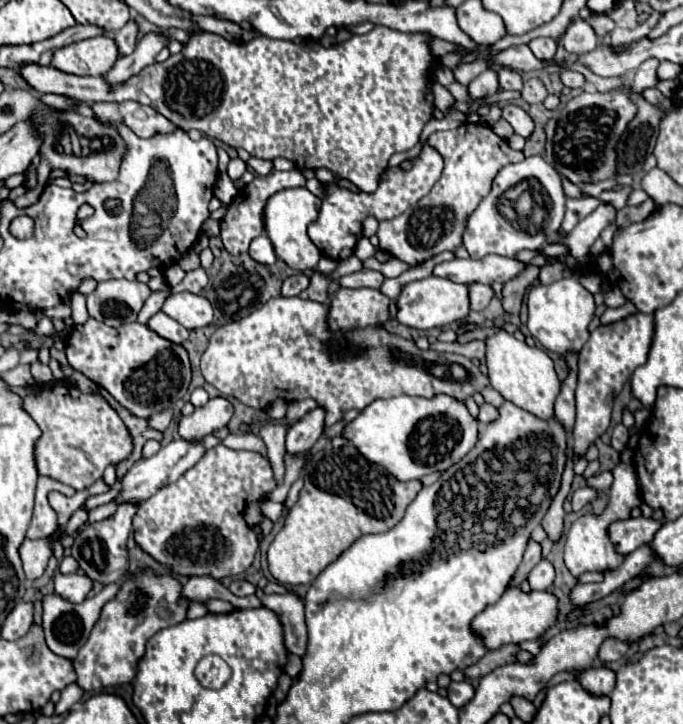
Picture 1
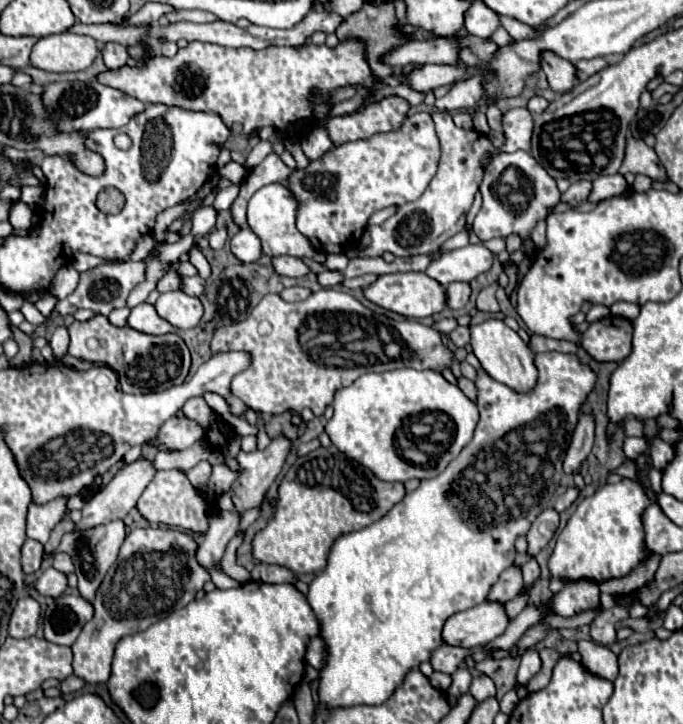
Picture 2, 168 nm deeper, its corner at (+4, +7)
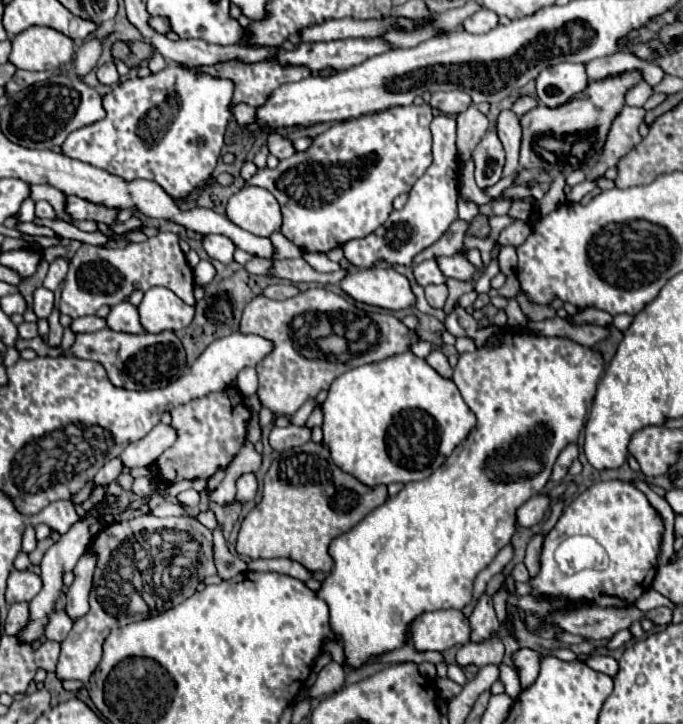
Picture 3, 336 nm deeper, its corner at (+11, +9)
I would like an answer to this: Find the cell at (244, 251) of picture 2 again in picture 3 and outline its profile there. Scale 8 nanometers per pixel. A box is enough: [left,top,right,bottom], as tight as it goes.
[202,235,236,263]

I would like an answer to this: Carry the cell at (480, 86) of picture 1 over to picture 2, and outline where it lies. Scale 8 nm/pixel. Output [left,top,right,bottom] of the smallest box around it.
[435,79,483,111]

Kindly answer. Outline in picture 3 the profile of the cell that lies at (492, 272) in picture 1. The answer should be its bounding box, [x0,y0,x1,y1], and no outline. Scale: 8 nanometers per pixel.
[412,259,446,287]

